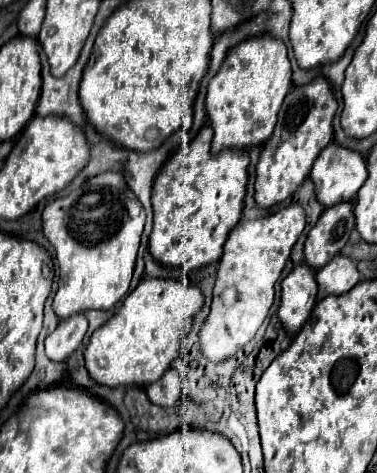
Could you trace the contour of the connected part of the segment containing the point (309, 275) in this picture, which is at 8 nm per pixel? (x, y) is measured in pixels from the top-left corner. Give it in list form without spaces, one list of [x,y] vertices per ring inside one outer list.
[[[299,264],[281,282],[281,290],[279,320],[289,334],[297,334],[317,304],[315,272],[307,264]]]

